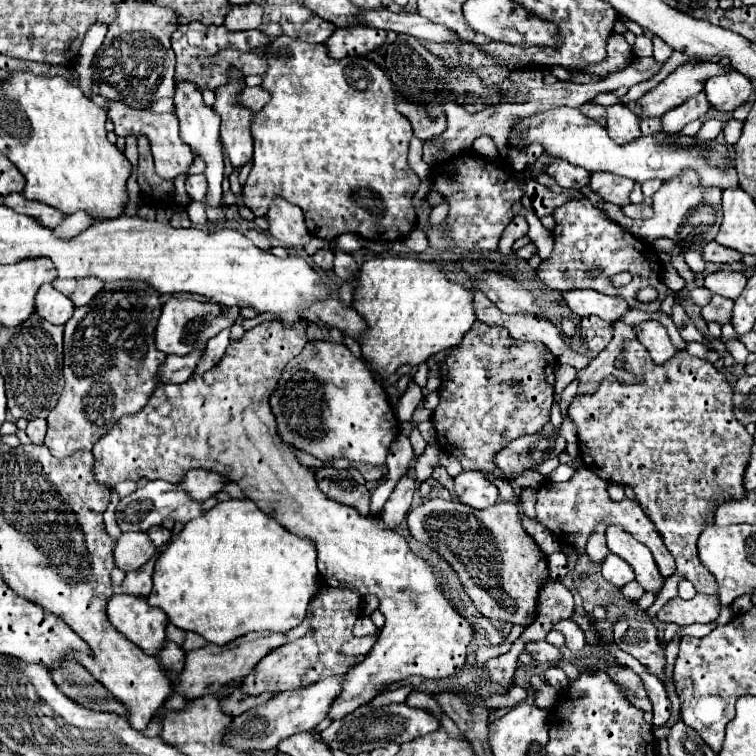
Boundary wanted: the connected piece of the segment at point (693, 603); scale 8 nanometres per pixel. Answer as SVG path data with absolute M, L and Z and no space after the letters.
M696 595L692 599L674 597L658 611L658 621L672 621L676 625L690 623L712 623L720 613L718 595Z

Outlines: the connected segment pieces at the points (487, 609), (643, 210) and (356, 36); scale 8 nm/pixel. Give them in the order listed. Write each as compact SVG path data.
M436 497L436 499L424 499L416 509L408 513L406 521L410 535L414 539L426 543L430 549L436 549L448 561L448 565L460 577L464 591L470 595L470 599L484 617L492 621L508 621L514 625L516 623L530 625L536 615L538 589L548 581L548 567L546 567L546 555L540 551L534 539L524 531L520 515L516 511L518 505L510 501L498 501L494 507L478 511L456 501L444 501Z
M628 205L622 209L622 213L626 217L632 217L632 219L648 219L652 217L652 207L646 207L646 205Z
M356 25L356 27L340 27L332 33L332 37L326 41L326 49L330 57L340 59L346 55L366 55L370 51L376 51L386 41L386 31L376 31L374 27Z

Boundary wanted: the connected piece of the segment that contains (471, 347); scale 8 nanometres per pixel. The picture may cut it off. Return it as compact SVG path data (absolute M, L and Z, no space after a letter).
M476 321L464 335L462 343L448 349L444 363L440 365L440 405L432 413L436 427L436 443L442 451L452 453L462 469L494 471L492 457L504 449L512 439L528 433L542 431L550 423L550 407L554 401L554 371L556 357L540 341L516 341L502 327L488 327L488 323Z

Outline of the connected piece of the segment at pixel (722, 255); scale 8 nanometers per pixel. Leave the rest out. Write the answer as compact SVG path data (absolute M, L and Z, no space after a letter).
M708 241L706 247L702 249L702 257L704 257L704 261L712 261L712 263L734 263L734 261L742 259L742 253L722 247L716 241Z

